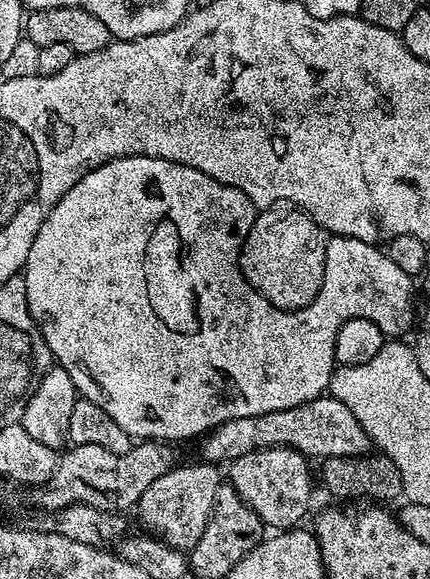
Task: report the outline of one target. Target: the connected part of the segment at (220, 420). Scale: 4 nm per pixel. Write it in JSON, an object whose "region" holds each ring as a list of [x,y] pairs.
{"region":[[[116,157],[114,161],[106,161],[98,169],[83,175],[83,179],[79,179],[79,183],[75,183],[75,187],[71,187],[63,199],[59,199],[59,203],[47,215],[43,227],[39,227],[23,270],[29,314],[35,319],[47,347],[53,352],[54,362],[65,369],[67,375],[71,375],[71,383],[75,383],[78,394],[86,401],[99,403],[99,407],[103,407],[103,411],[107,411],[107,415],[111,415],[111,419],[115,419],[115,423],[119,423],[119,427],[123,427],[130,437],[174,443],[185,441],[188,437],[200,438],[231,419],[258,417],[267,411],[299,407],[328,390],[337,365],[337,336],[343,323],[356,317],[371,319],[371,323],[378,325],[389,339],[400,338],[405,335],[401,333],[408,331],[413,321],[414,278],[409,277],[407,271],[399,271],[384,248],[354,237],[330,236],[322,285],[309,306],[293,312],[273,306],[253,289],[238,269],[240,249],[258,212],[257,206],[251,203],[243,190],[219,183],[211,179],[211,175],[203,175],[186,165],[154,157]]]}

